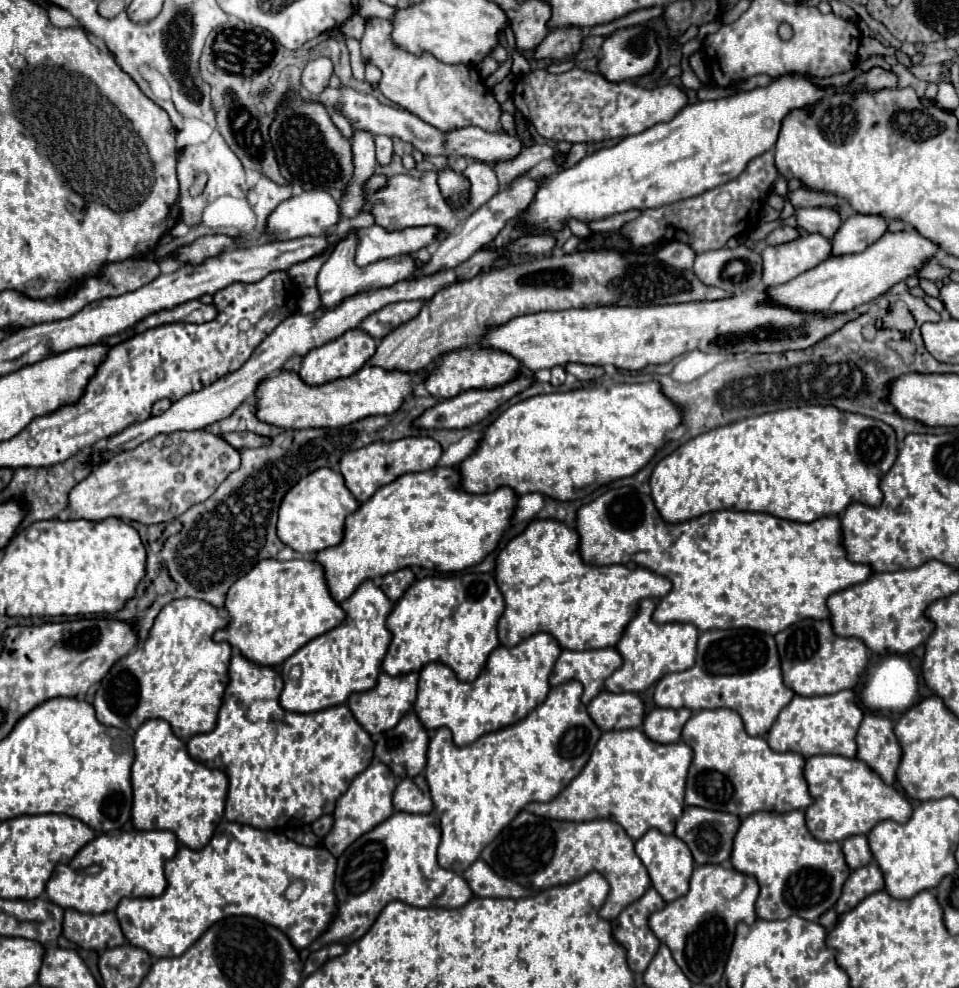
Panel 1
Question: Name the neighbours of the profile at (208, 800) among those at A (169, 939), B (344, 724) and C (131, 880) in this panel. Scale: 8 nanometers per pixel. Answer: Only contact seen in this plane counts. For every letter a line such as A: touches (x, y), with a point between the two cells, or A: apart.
A: touches (206, 844)
B: touches (211, 768)
C: touches (162, 829)

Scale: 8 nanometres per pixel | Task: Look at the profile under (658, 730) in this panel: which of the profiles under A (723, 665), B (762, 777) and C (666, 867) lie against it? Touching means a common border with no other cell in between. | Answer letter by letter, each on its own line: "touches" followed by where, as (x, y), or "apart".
A: touches (675, 708)
B: touches (683, 725)
C: apart

